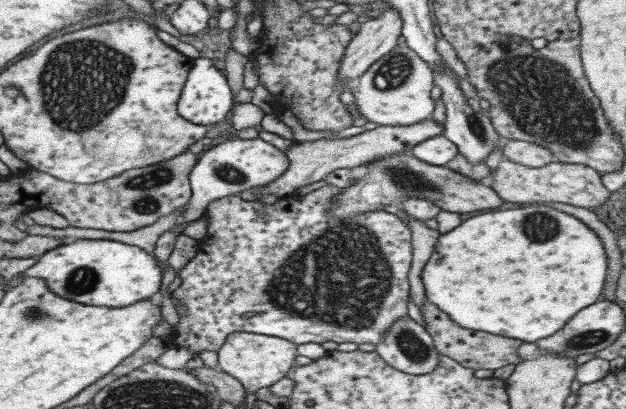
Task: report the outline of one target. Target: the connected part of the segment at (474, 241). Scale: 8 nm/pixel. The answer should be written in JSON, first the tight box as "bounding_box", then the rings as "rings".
{"bounding_box":[421,205,607,343],"rings":[[[531,205],[531,207],[523,207],[523,209],[505,209],[505,211],[489,211],[489,213],[469,217],[459,227],[455,227],[453,231],[449,231],[447,235],[441,235],[437,239],[431,261],[425,264],[421,274],[428,300],[437,305],[441,311],[445,311],[447,315],[451,315],[451,319],[455,319],[461,327],[467,330],[484,331],[493,335],[503,335],[503,337],[520,339],[529,343],[553,335],[577,311],[581,311],[587,305],[597,303],[597,299],[603,291],[603,285],[605,285],[605,277],[607,277],[607,257],[605,257],[601,239],[587,225],[583,225],[583,222],[579,219],[575,219],[575,217],[571,217],[571,215],[557,209],[545,207],[545,205]]]}

